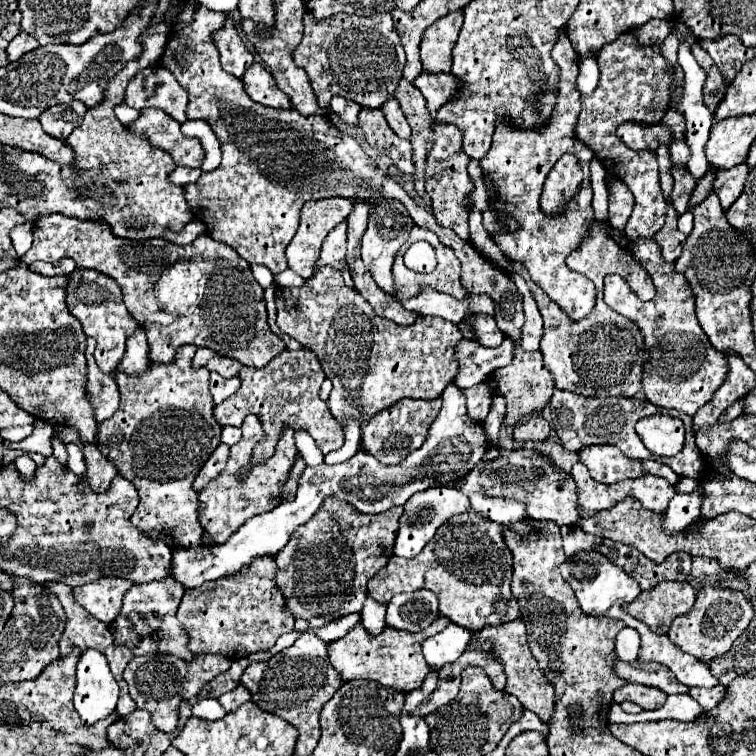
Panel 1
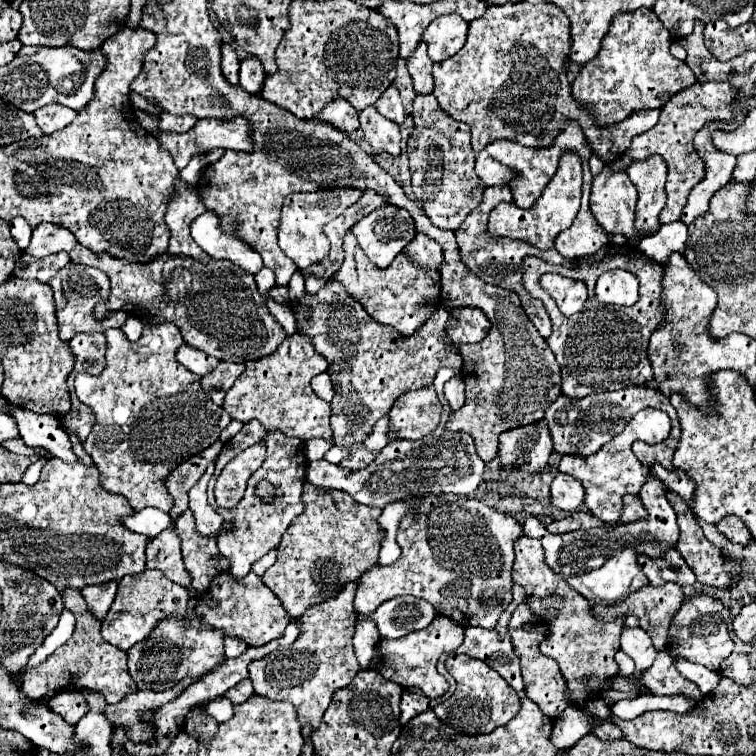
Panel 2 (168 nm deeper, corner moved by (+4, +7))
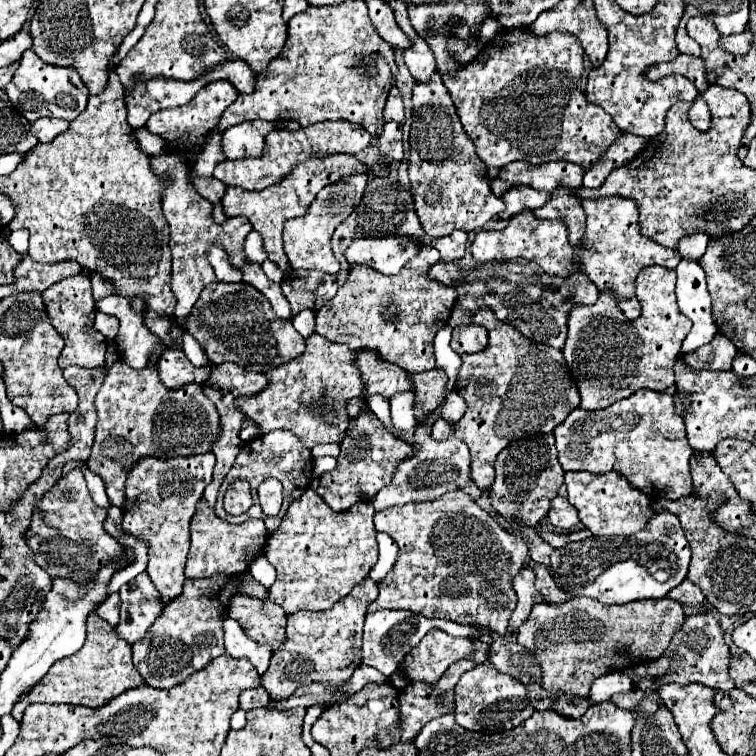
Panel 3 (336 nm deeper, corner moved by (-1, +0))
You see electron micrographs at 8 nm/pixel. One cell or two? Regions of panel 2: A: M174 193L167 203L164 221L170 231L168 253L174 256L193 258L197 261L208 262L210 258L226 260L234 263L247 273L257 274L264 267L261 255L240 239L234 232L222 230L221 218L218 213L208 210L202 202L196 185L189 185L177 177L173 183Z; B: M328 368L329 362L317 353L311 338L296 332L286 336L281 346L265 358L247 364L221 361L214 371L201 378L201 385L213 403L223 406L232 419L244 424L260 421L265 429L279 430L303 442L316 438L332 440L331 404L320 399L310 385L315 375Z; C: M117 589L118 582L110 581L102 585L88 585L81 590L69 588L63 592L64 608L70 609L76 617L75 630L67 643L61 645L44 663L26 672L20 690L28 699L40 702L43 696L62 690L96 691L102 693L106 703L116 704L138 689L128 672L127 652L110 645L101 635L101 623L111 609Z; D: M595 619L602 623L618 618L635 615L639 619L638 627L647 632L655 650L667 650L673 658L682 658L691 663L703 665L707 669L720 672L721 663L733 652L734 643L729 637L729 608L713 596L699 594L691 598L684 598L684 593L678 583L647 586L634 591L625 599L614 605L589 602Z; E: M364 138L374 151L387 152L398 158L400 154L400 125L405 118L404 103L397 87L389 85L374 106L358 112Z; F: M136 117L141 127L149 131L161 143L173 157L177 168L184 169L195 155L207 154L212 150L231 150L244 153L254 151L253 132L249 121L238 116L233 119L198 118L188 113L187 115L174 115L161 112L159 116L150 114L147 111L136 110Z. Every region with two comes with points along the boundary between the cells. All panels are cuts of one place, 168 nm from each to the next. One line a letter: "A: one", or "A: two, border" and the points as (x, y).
A: two, border (207, 210), (199, 214), (190, 223), (189, 234), (192, 240), (209, 258)
B: two, border (246, 364), (245, 368), (226, 391), (223, 405)
C: two, border (80, 590), (79, 592), (87, 608), (101, 621)
D: two, border (685, 599), (674, 613), (668, 626), (666, 649)
E: two, border (374, 105), (384, 116), (399, 126)
F: two, border (158, 116), (156, 127), (160, 131), (175, 132), (188, 130), (196, 123), (198, 118)

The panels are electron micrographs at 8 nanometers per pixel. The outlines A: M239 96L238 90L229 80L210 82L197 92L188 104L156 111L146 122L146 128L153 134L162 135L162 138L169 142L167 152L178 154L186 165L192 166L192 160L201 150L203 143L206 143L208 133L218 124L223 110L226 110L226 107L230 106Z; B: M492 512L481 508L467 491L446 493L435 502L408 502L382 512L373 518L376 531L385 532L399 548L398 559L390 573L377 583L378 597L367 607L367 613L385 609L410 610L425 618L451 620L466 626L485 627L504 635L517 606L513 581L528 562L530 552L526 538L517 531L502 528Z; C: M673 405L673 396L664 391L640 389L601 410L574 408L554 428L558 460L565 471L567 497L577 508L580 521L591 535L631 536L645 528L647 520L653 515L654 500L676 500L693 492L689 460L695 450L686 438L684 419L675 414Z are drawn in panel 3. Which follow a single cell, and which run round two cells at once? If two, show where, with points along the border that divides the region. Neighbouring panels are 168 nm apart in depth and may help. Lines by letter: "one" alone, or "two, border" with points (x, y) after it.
A: one
B: one
C: two, border (565, 471), (584, 470), (601, 473), (617, 470), (652, 501)

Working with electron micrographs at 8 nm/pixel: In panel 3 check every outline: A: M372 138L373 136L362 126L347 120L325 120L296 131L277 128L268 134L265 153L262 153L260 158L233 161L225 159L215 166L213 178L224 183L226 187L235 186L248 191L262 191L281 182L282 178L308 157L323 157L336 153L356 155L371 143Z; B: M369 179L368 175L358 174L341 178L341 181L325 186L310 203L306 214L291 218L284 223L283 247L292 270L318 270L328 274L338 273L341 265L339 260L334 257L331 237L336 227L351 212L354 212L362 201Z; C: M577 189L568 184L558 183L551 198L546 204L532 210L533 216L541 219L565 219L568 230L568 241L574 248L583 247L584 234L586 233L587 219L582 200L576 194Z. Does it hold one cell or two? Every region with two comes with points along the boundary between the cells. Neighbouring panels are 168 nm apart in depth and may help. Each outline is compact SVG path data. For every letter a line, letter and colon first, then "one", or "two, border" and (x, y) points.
A: one
B: one
C: one

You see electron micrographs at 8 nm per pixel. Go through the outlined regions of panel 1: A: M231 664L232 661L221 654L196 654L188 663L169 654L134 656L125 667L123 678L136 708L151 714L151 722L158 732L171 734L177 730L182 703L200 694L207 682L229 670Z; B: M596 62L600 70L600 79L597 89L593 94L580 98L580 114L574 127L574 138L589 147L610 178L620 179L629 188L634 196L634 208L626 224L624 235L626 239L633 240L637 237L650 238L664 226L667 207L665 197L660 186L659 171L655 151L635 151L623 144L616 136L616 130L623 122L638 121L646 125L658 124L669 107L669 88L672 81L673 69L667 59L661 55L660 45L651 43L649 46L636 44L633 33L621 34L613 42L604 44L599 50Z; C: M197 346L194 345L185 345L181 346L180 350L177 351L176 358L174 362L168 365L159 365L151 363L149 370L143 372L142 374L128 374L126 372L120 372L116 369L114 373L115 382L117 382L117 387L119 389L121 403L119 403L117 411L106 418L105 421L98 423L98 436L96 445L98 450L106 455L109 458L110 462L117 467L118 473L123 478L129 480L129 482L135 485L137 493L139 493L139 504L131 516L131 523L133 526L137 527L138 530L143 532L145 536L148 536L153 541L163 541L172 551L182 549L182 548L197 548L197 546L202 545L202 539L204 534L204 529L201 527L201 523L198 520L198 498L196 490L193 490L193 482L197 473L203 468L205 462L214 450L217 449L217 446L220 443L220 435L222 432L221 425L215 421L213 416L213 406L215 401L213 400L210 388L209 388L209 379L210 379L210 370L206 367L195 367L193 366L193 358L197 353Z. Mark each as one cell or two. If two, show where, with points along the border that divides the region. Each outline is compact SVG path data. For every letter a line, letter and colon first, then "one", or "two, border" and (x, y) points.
A: one
B: one
C: one

